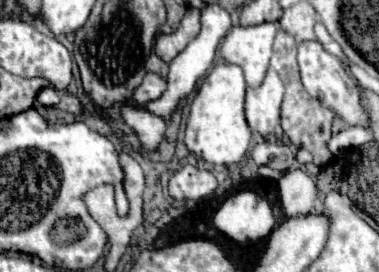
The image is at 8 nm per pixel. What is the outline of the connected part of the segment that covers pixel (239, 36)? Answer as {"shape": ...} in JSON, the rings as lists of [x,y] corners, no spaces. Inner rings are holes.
{"shape":[[[264,22],[256,26],[233,26],[232,32],[224,38],[220,46],[220,54],[226,62],[236,64],[244,70],[246,84],[256,88],[262,84],[268,62],[272,56],[272,42],[276,34],[274,22]]]}

